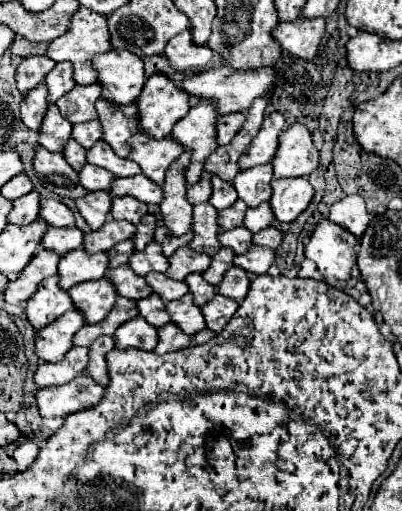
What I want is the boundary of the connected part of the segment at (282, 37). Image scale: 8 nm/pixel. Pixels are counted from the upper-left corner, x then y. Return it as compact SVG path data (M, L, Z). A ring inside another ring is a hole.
M302 19L292 23L278 23L272 37L288 51L292 57L312 61L318 53L320 39L324 35L324 19Z

